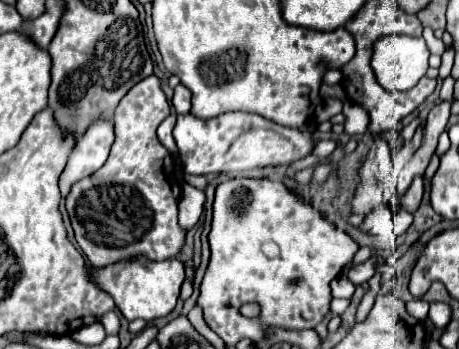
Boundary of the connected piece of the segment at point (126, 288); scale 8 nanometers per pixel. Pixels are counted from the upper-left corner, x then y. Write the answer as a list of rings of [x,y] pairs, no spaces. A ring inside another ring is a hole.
[[[140,258],[132,262],[122,262],[122,264],[118,262],[100,270],[94,270],[88,266],[88,270],[94,282],[98,282],[98,286],[102,286],[108,294],[112,294],[116,306],[120,308],[126,320],[142,318],[146,322],[154,322],[156,318],[162,318],[174,310],[180,296],[180,286],[186,278],[184,264],[180,260],[154,262],[154,260]]]

